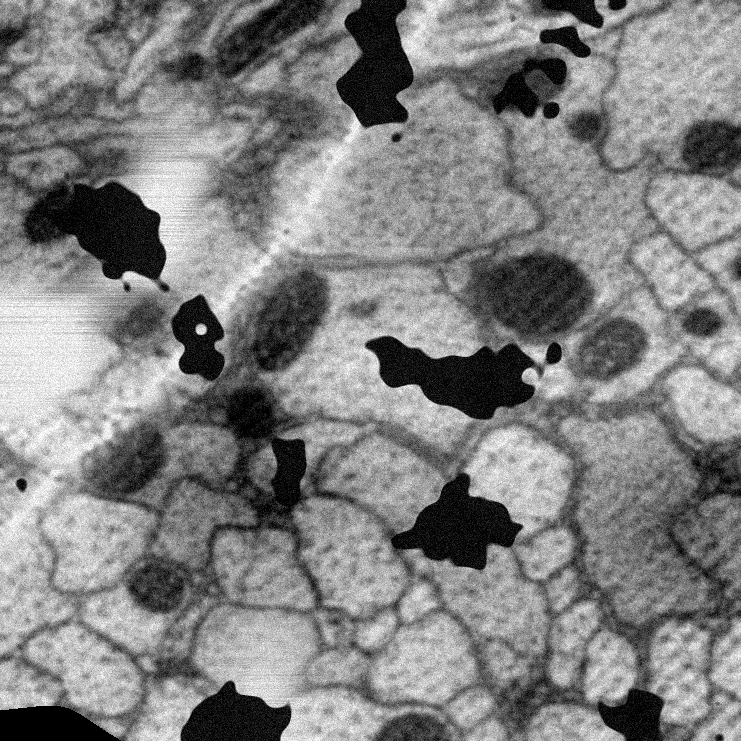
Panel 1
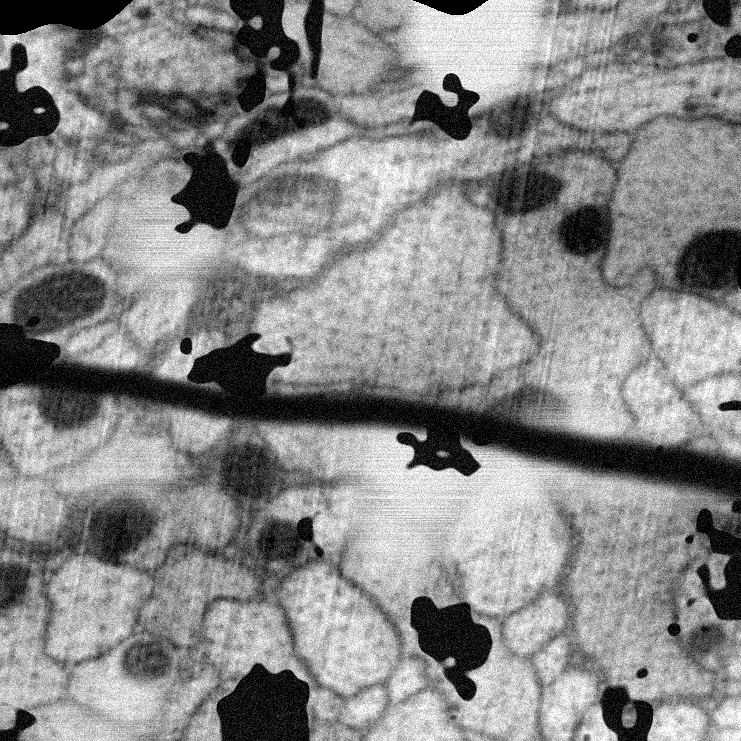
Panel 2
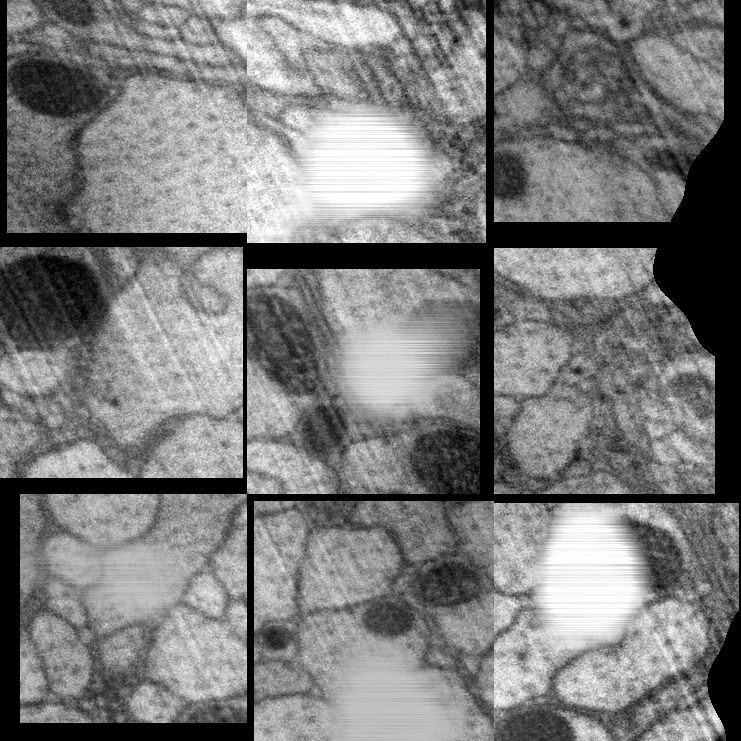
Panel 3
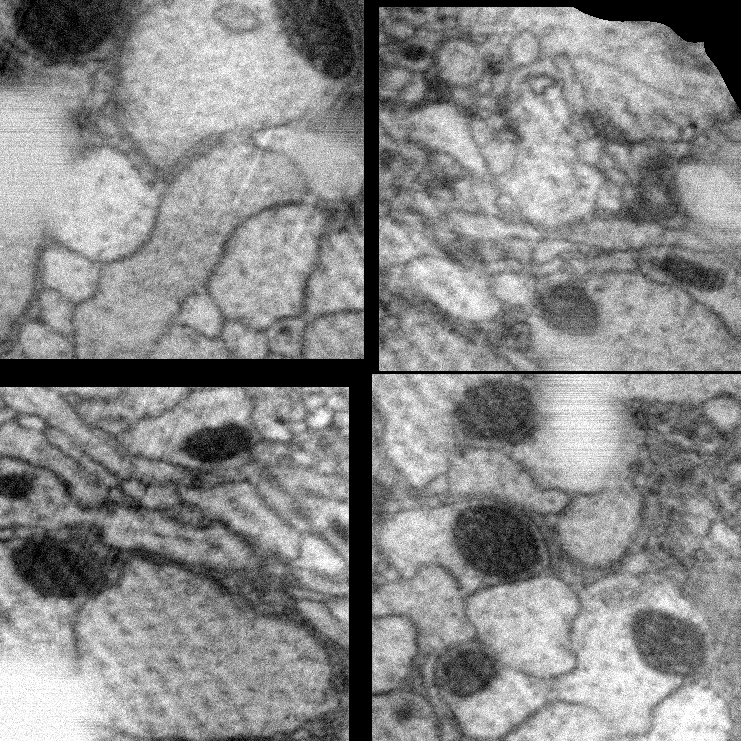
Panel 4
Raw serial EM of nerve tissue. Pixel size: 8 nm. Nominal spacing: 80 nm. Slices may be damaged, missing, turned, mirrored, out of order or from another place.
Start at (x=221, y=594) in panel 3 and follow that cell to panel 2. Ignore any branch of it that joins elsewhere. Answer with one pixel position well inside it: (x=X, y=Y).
(x=410, y=675)

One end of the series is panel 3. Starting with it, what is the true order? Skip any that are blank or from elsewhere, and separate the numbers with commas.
3, 4, 1, 2

